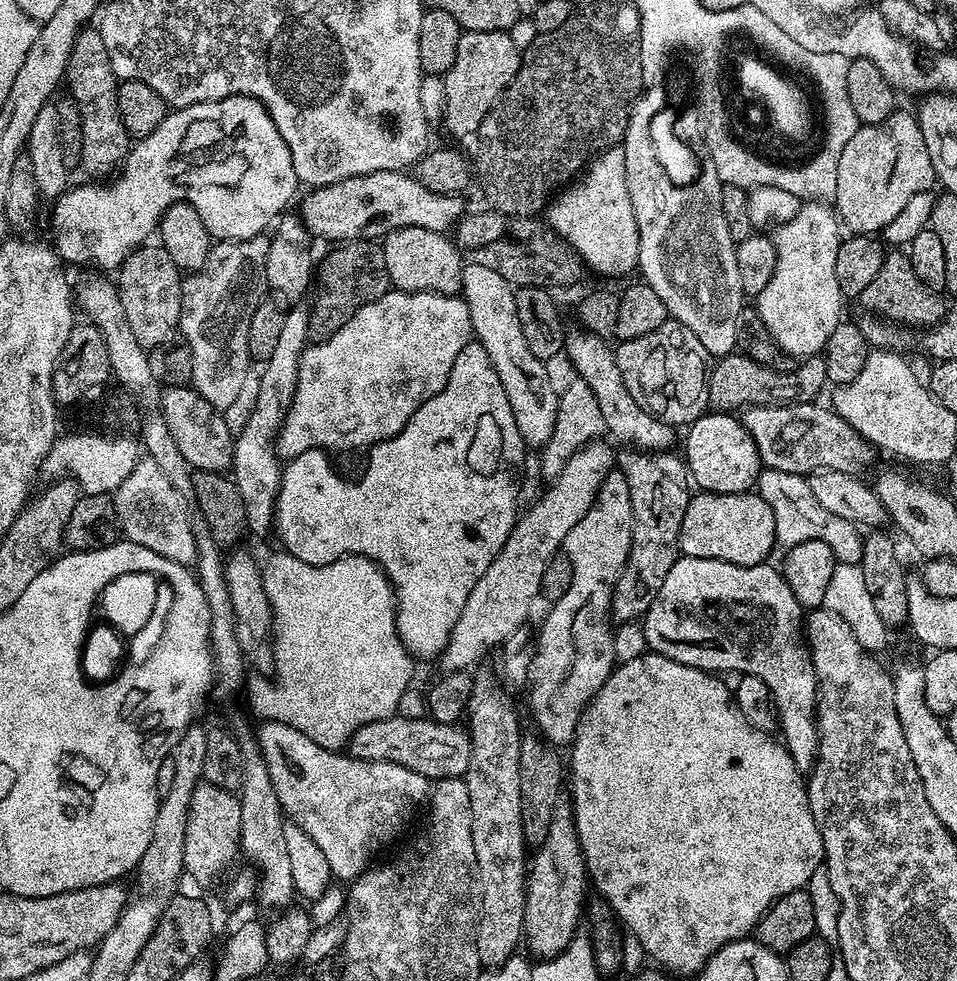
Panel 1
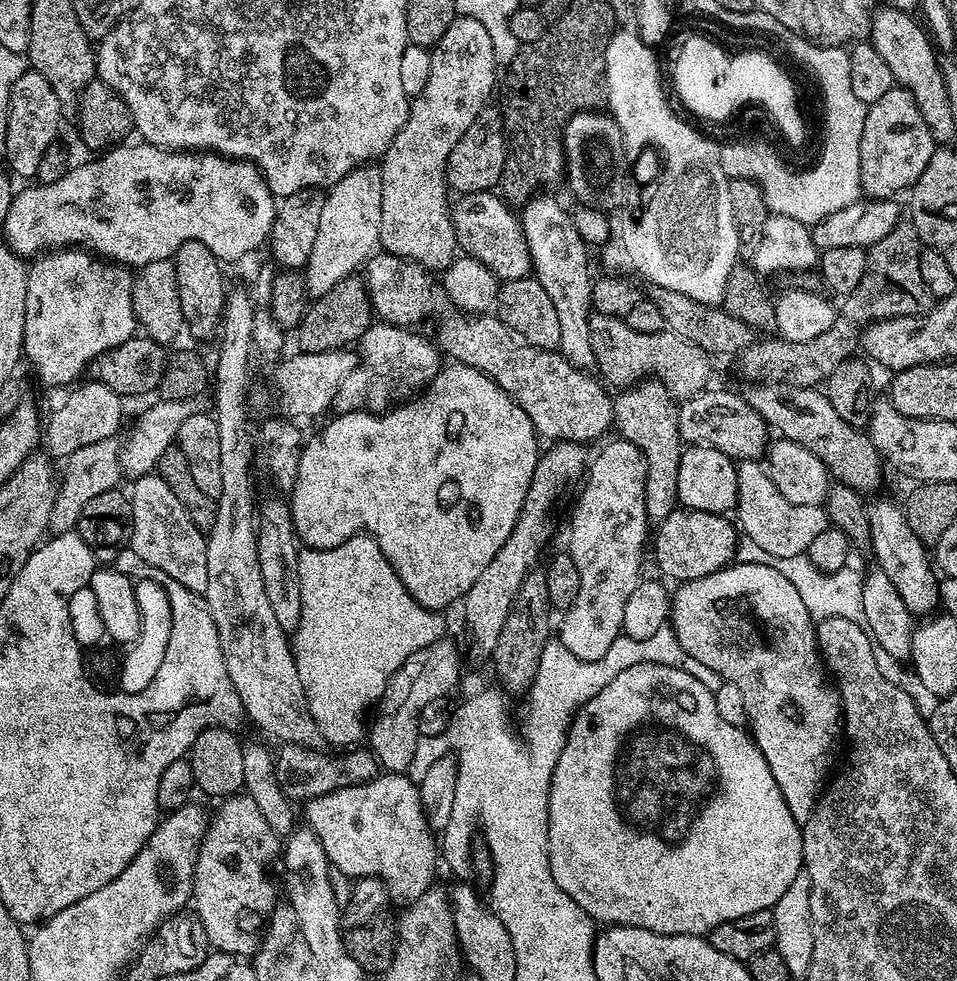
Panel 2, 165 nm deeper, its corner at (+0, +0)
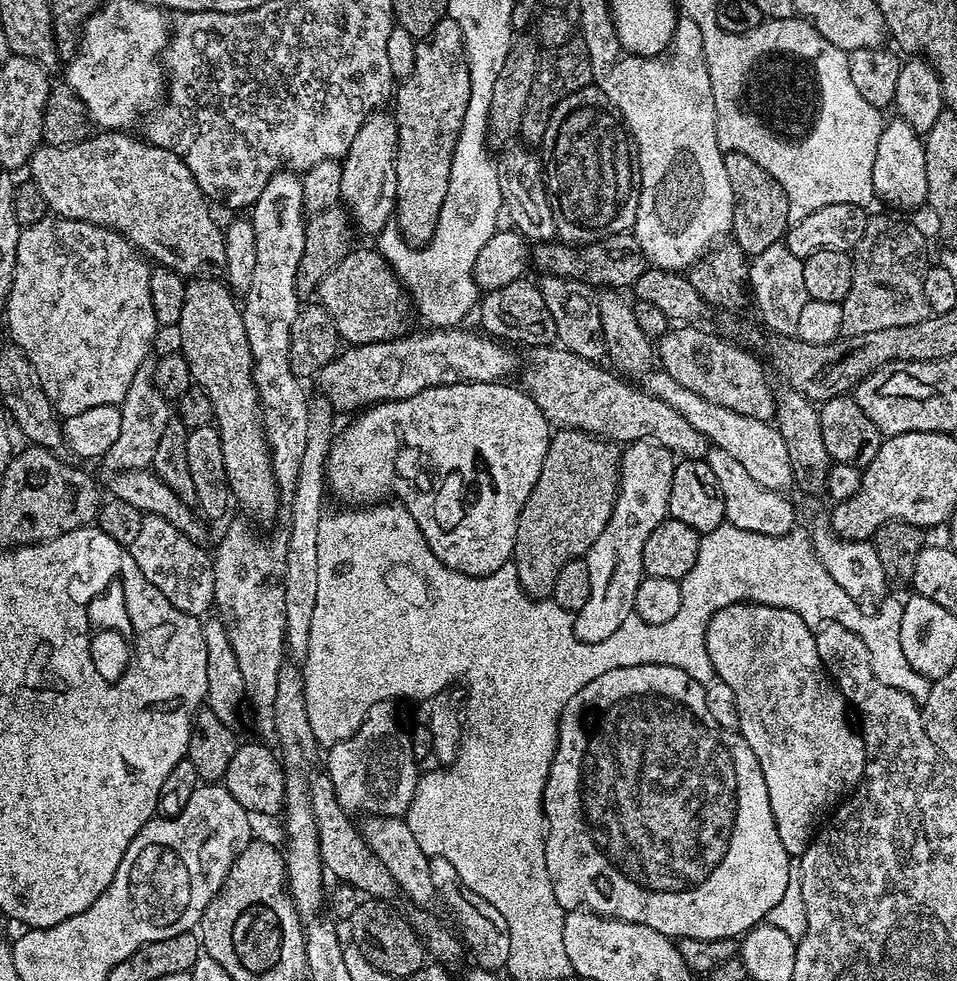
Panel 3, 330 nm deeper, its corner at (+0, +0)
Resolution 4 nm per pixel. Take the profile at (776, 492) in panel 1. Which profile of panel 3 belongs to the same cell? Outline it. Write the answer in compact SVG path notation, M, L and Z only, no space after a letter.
M709 447L706 457L710 470L718 478L718 486L722 490L722 502L724 503L724 518L727 523L738 526L738 530L750 530L754 534L766 534L767 536L785 536L797 527L796 512L792 504L787 500L784 492L775 492L766 486L758 486L754 478L735 458L726 454L726 450Z

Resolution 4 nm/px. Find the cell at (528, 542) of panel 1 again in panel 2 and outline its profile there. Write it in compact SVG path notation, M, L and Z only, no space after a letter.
M448 638L435 640L430 646L410 654L410 658L406 658L406 662L402 662L399 670L389 678L375 705L374 715L366 732L367 747L385 773L404 774L409 771L407 768L411 766L412 759L413 764L417 759L416 747L422 743L418 730L418 714L422 714L422 706L445 699L449 695L447 692L459 678L460 656Z

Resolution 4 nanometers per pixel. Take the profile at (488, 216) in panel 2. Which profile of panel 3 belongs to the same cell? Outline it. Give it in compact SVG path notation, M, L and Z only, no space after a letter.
M631 231L610 234L593 244L580 247L563 242L540 242L531 249L530 260L535 267L537 264L541 268L541 273L549 276L574 276L593 286L604 284L600 286L607 286L612 290L631 289L650 267L642 246L638 246Z

